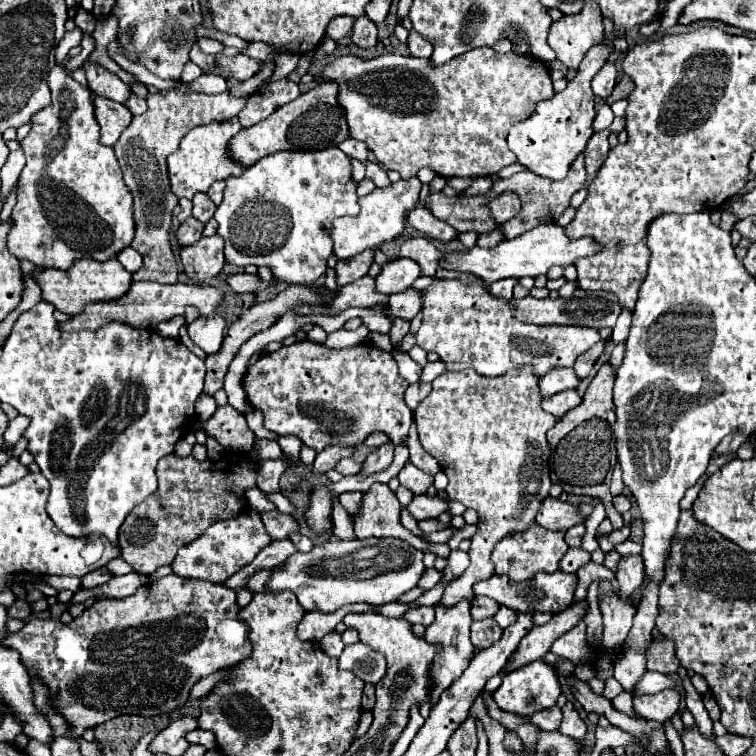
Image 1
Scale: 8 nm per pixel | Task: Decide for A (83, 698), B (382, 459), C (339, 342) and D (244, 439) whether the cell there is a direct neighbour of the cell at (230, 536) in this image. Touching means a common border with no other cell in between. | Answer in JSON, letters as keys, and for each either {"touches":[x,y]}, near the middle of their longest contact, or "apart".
{"A":{"touches":[207,580]},"B":"apart","C":"apart","D":"apart"}

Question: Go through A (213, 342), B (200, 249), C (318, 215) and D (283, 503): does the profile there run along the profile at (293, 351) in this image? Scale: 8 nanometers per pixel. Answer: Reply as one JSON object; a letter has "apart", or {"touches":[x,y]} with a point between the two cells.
{"A":"apart","B":"apart","C":"apart","D":"apart"}

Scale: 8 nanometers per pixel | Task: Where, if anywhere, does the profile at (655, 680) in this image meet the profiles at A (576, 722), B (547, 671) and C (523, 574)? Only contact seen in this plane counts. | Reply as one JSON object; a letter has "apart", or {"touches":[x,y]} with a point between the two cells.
{"A":"apart","B":"apart","C":"apart"}

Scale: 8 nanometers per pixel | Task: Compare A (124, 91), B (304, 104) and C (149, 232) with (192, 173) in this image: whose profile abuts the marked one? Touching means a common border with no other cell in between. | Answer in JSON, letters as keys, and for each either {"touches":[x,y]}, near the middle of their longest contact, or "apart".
{"A":"apart","B":{"touches":[229,150]},"C":{"touches":[178,147]}}

